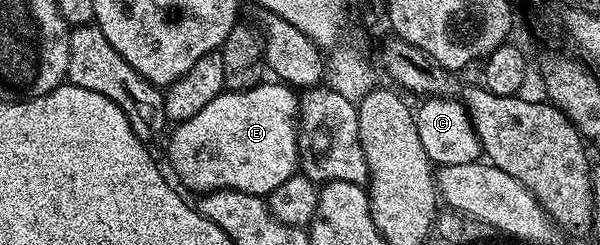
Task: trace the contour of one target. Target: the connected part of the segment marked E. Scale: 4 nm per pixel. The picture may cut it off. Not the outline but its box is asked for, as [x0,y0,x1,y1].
[168,81,300,197]

